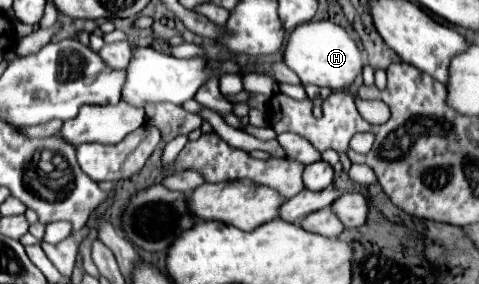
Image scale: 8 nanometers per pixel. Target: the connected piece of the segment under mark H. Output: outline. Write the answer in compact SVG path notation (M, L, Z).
M320 20L320 22L306 22L300 24L288 38L284 48L284 64L294 70L302 84L316 84L328 86L332 90L346 86L356 80L362 72L362 54L356 42L348 36L344 28L334 22Z

